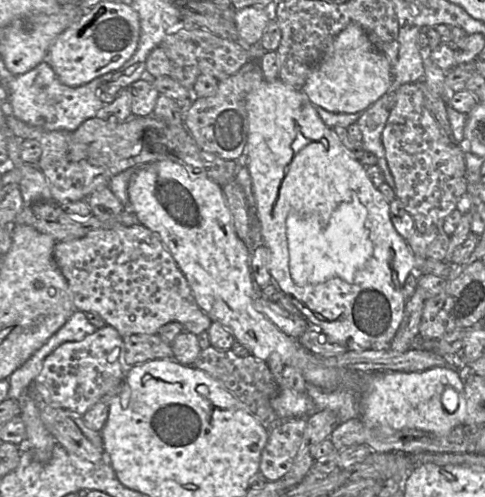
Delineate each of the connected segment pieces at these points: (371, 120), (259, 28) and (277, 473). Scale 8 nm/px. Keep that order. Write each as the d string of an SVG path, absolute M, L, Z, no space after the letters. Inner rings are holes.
M385 94L366 109L355 123L357 123L362 133L361 143L365 151L372 153L377 158L376 165L383 172L386 184L394 190L394 178L388 168L382 143L382 132L389 114L390 111L387 110L387 96Z
M246 7L235 11L234 15L239 42L246 46L259 44L271 20L270 10Z
M306 418L277 419L268 428L259 471L268 481L283 478L292 468L307 425Z

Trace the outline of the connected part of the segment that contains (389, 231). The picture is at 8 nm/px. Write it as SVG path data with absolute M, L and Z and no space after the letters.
M280 79L263 80L247 96L248 137L242 163L248 168L257 206L261 242L268 249L268 270L273 282L300 310L303 317L315 328L349 350L388 349L402 323L407 299L404 285L411 273L418 274L418 259L407 241L396 231L390 218L389 202L369 179L366 167L353 157L340 142L338 136L320 118L308 96Z

